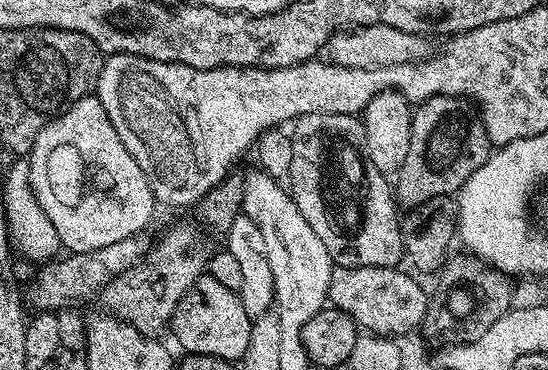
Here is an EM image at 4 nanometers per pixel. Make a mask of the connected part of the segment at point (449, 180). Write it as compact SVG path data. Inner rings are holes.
M433 96L430 100L420 101L416 105L411 122L411 146L407 150L407 158L403 166L395 173L395 199L402 209L416 210L423 202L436 196L452 197L489 161L491 145L489 135L481 121L481 113L470 101L459 96Z

